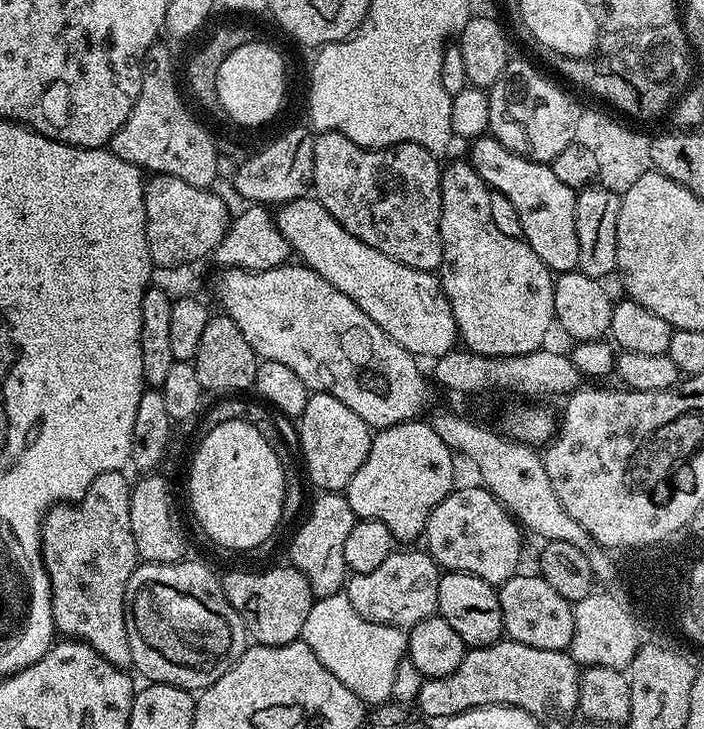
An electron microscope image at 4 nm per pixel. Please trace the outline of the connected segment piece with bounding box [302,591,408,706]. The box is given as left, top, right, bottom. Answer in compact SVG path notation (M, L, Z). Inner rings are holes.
M343 591L333 596L313 599L310 614L306 614L306 626L302 626L302 639L310 650L354 695L368 706L384 706L392 700L394 674L406 658L408 637L405 629L389 624L370 622L350 606L350 598Z

